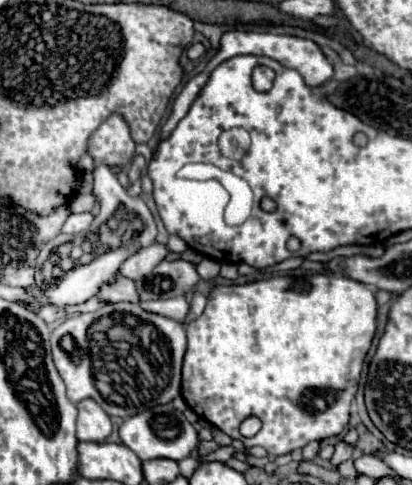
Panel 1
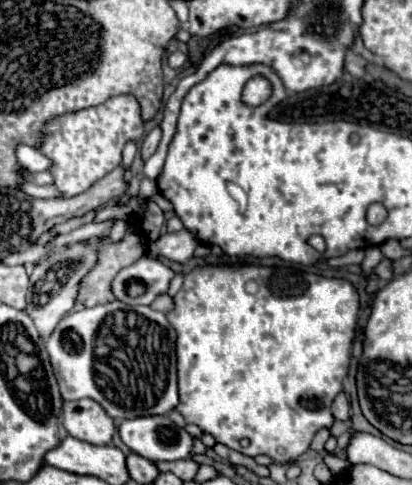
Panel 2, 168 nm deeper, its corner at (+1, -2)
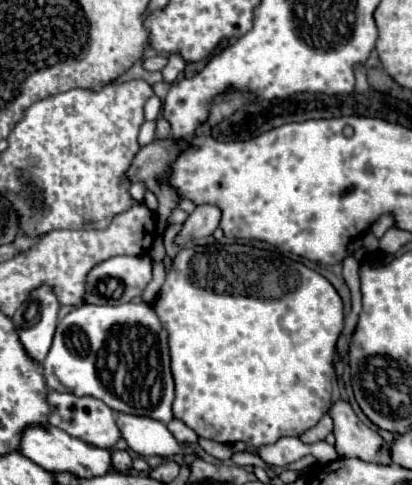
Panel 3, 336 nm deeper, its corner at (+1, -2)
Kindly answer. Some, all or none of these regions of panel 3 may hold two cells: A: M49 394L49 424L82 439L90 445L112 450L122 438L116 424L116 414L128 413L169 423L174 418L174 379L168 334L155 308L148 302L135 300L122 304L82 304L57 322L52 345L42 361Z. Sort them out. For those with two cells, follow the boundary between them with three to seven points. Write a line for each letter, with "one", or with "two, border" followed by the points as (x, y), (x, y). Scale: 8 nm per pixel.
A: two, border (49, 390), (70, 392), (76, 396), (88, 395), (100, 398), (116, 413)

